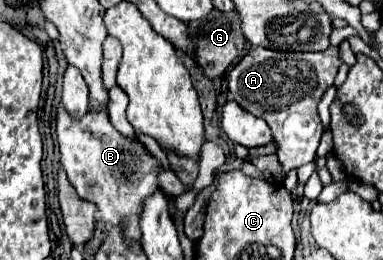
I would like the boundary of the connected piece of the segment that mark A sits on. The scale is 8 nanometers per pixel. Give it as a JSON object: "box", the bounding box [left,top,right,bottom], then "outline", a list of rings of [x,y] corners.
{"box":[228,47,340,173],"outline":[[[252,47],[238,65],[232,67],[232,71],[228,73],[228,85],[230,85],[230,97],[246,111],[250,111],[256,117],[262,117],[270,131],[272,131],[272,139],[278,145],[278,159],[284,167],[284,171],[288,173],[294,167],[300,167],[304,163],[314,161],[316,157],[316,149],[320,145],[320,137],[322,137],[322,121],[318,117],[318,103],[324,95],[324,91],[334,83],[334,77],[338,73],[340,67],[340,59],[338,59],[338,47],[328,47],[326,51],[320,53],[296,53],[296,51],[272,51],[266,47]]]}

